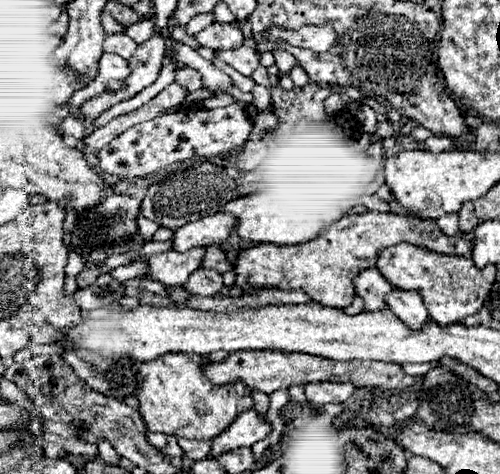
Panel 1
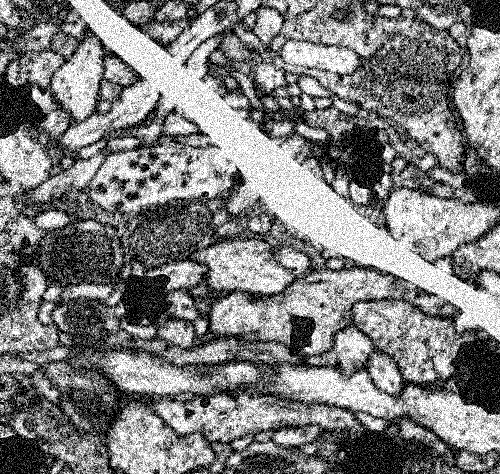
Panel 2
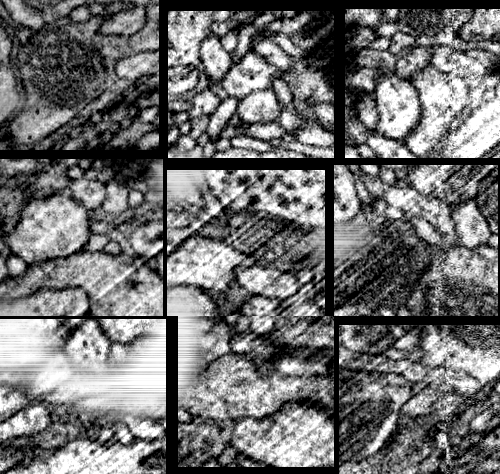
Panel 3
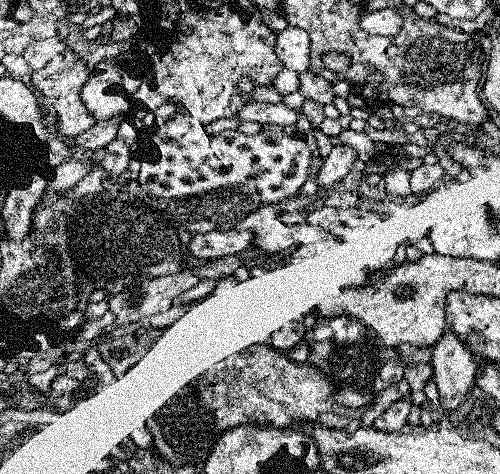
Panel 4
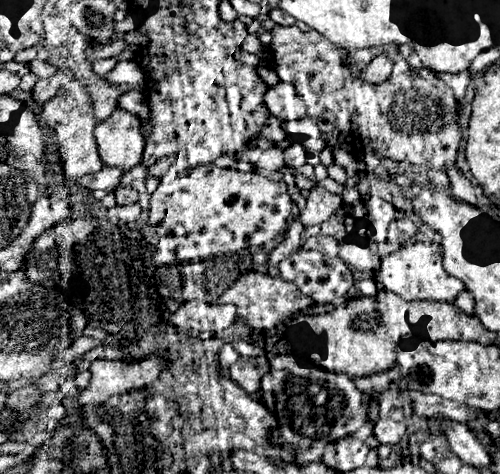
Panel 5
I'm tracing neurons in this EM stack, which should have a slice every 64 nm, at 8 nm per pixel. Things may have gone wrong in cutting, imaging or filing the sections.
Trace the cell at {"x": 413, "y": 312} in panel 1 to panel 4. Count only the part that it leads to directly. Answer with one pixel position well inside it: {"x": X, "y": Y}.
{"x": 496, "y": 384}

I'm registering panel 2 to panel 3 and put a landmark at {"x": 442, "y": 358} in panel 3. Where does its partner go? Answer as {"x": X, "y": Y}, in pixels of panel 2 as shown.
{"x": 13, "y": 338}

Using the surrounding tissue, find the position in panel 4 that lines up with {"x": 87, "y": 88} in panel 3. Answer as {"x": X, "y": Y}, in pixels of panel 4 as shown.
{"x": 416, "y": 86}

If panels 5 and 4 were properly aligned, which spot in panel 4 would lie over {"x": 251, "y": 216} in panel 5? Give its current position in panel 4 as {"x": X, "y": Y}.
{"x": 277, "y": 174}

